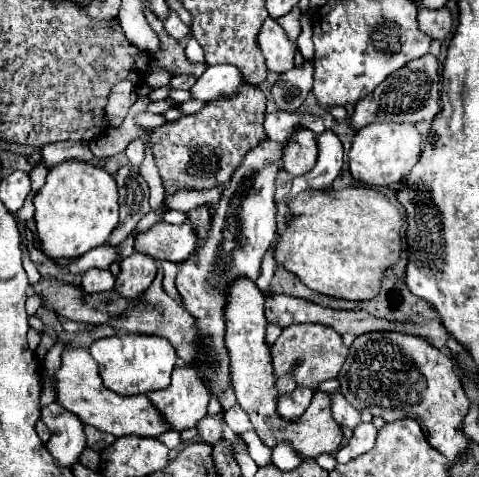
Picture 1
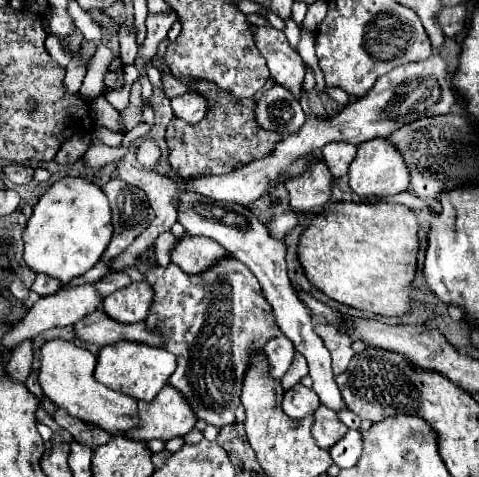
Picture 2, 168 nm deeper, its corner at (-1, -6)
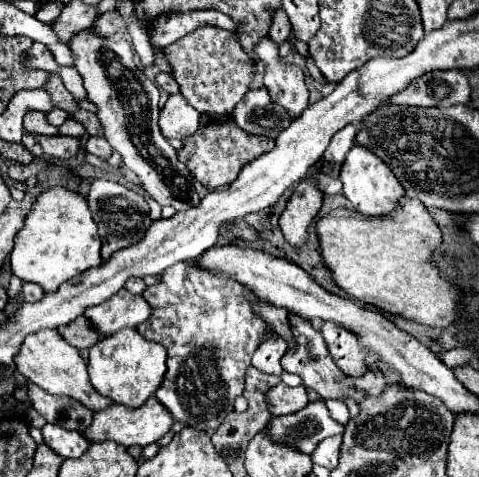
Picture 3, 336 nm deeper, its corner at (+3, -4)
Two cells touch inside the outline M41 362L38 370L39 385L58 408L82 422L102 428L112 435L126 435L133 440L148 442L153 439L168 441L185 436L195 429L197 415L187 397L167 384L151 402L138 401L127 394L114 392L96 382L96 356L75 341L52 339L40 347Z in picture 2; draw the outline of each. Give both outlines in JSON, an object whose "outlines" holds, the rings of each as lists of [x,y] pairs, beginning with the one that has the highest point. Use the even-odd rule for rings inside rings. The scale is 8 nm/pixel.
{"outlines":[[[[63,339],[47,341],[40,349],[39,385],[44,395],[47,395],[58,408],[112,435],[126,435],[127,432],[139,427],[138,400],[127,394],[114,392],[104,384],[96,382],[94,378],[96,356],[88,349],[82,348],[75,341]]],[[[171,384],[164,386],[153,401],[138,401],[138,408],[139,427],[134,428],[134,431],[127,432],[126,436],[145,443],[153,439],[168,441],[185,436],[185,434],[195,429],[195,423],[198,420],[187,397],[183,396],[182,392],[179,392]]]]}

